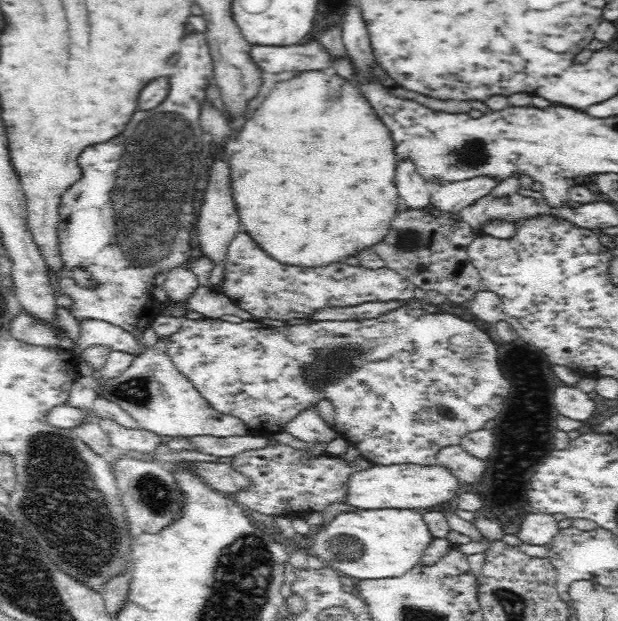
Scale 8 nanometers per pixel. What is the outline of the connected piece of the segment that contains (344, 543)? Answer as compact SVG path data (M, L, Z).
M416 509L356 510L334 515L325 526L319 527L316 535L308 537L305 550L343 575L375 580L404 574L416 565L422 550L433 538L423 515Z

